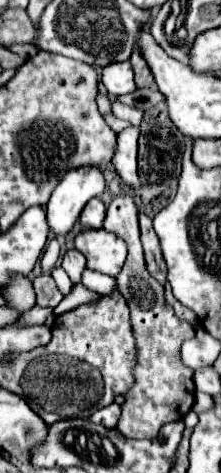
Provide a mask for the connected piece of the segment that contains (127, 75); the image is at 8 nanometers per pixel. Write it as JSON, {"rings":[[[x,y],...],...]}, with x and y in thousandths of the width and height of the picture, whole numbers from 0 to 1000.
{"rings":[[[502,133],[466,146],[457,154],[457,171],[475,180],[475,188],[502,201],[566,201],[566,197],[602,197],[620,188],[611,171],[602,171],[602,146],[593,133]]]}

